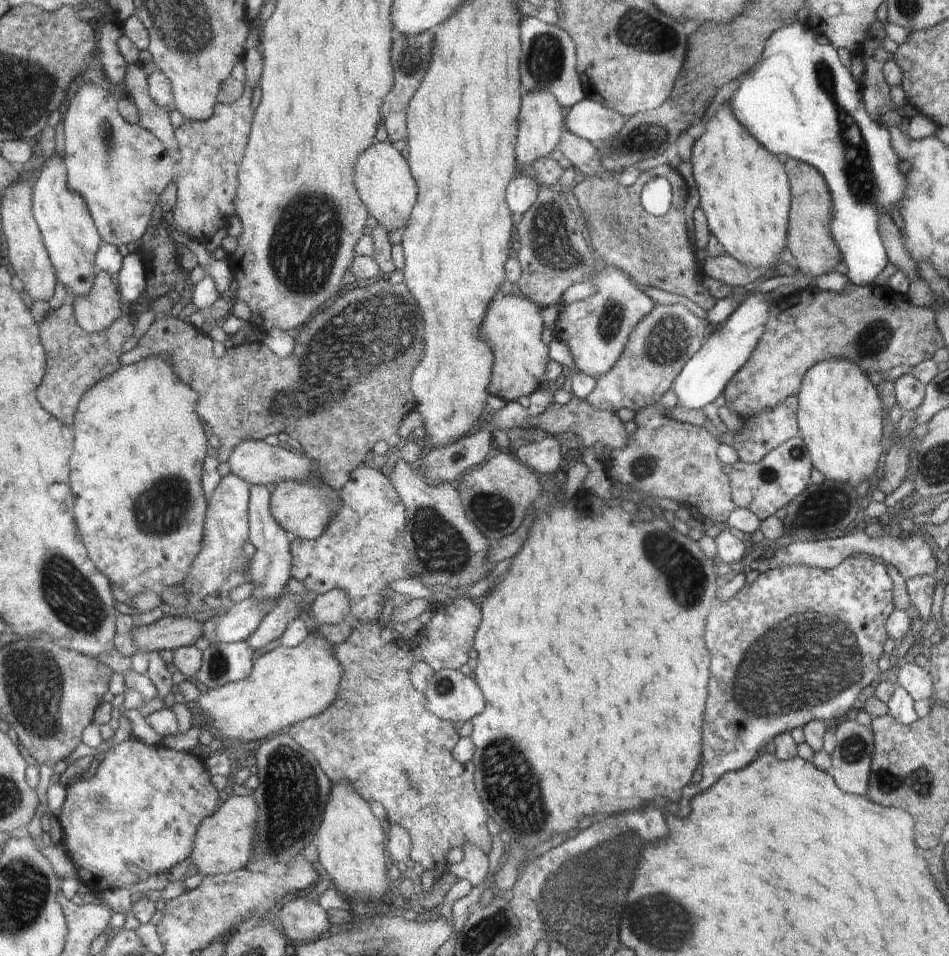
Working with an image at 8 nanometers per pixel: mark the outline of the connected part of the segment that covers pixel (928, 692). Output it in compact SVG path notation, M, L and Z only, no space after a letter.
M906 663L900 667L896 680L896 684L904 688L914 701L933 696L930 673L916 663Z

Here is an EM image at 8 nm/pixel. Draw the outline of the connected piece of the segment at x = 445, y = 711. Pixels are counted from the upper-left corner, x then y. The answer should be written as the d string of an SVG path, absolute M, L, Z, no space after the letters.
M449 666L436 667L422 693L427 695L427 708L432 710L432 714L436 714L440 720L463 724L486 709L486 696L475 679Z

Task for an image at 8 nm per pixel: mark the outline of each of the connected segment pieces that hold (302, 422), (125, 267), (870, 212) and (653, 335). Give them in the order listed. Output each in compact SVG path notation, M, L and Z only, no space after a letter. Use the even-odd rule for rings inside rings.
M382 277L380 280L370 284L358 286L348 291L345 295L340 296L338 300L334 300L332 306L328 306L326 310L322 310L320 314L316 314L308 324L298 327L295 335L295 347L292 353L287 358L277 357L263 342L244 342L239 345L235 345L229 348L226 355L223 358L216 358L212 351L212 341L202 340L198 338L199 329L194 325L184 326L184 336L188 338L188 352L192 358L171 358L167 361L171 364L175 373L188 385L191 386L199 395L199 406L196 408L200 418L203 418L204 422L208 423L208 426L212 428L213 434L216 434L219 438L220 446L216 451L217 457L220 462L225 462L229 457L229 454L238 445L242 445L244 441L250 441L251 439L264 439L272 438L272 434L277 434L281 438L288 436L294 436L302 444L301 450L316 458L320 462L321 466L324 466L326 470L326 482L330 484L332 488L339 489L347 485L348 481L352 480L353 475L360 466L365 464L370 465L373 450L376 450L376 446L380 446L380 442L384 440L390 445L400 445L403 441L398 434L399 426L402 419L417 408L417 400L413 398L412 390L410 390L410 374L412 370L418 366L418 362L424 358L424 326L422 326L422 314L420 314L420 308L416 304L416 300L412 298L412 294L408 292L408 288L404 284L395 284L389 282L386 277ZM198 340L200 340L200 346L202 346L202 352L206 358L198 358Z
M138 252L130 253L123 258L117 277L119 278L120 298L123 303L132 304L136 302L142 296L147 283L145 268Z
M796 20L791 25L775 30L766 41L761 59L728 101L736 118L772 154L795 158L822 174L832 203L829 233L840 249L842 262L847 266L849 282L860 286L870 285L888 263L881 237L881 219L890 217L898 226L892 214L898 214L898 202L906 196L905 165L892 148L889 127L869 115L860 84L850 70L842 65L837 49L831 44L819 44L816 37L804 20Z
M660 304L650 311L632 330L623 354L616 364L596 379L596 387L585 401L598 410L629 408L638 412L658 403L687 362L702 348L706 340L706 324L685 305Z

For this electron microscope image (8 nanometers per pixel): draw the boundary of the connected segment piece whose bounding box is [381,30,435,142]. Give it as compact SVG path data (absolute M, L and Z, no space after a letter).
M427 30L419 35L407 35L395 32L396 38L391 42L391 63L396 66L396 86L393 86L392 94L383 100L384 116L382 128L387 132L387 140L390 142L404 142L408 138L407 106L410 99L418 90L419 84L424 80L424 75L431 64L431 54L434 52L435 30Z

